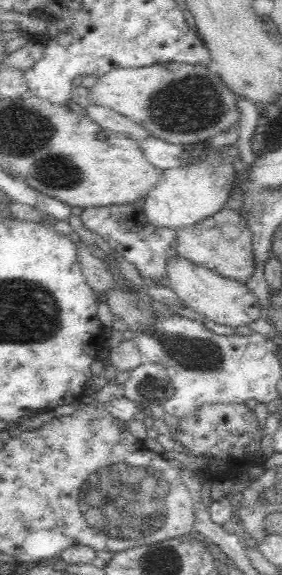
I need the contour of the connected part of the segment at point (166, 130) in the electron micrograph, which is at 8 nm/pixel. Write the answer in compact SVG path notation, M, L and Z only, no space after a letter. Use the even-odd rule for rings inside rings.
M166 63L109 70L89 88L92 103L130 118L148 134L169 143L199 143L240 121L235 94L223 79L202 65Z

